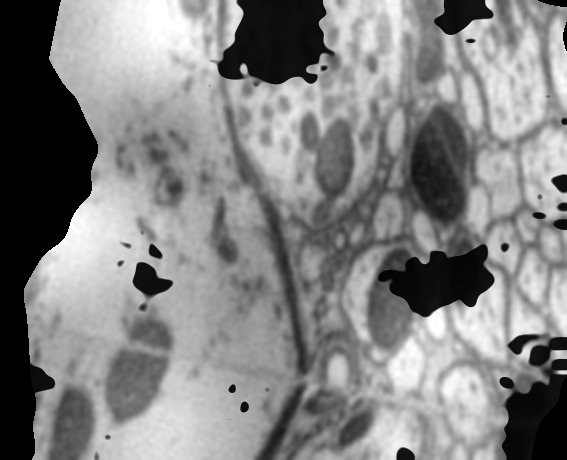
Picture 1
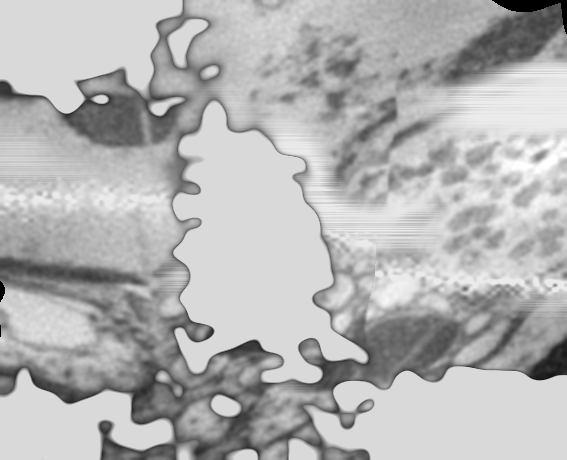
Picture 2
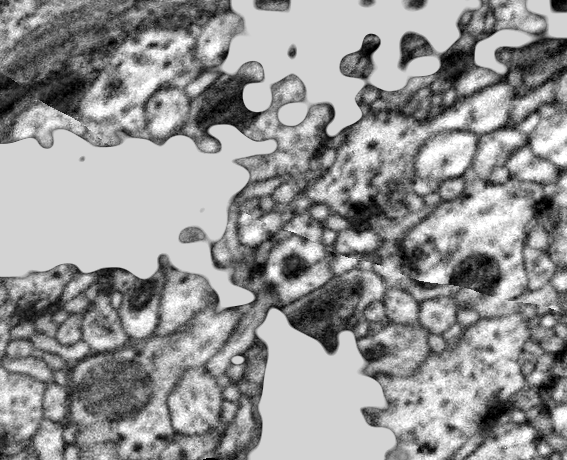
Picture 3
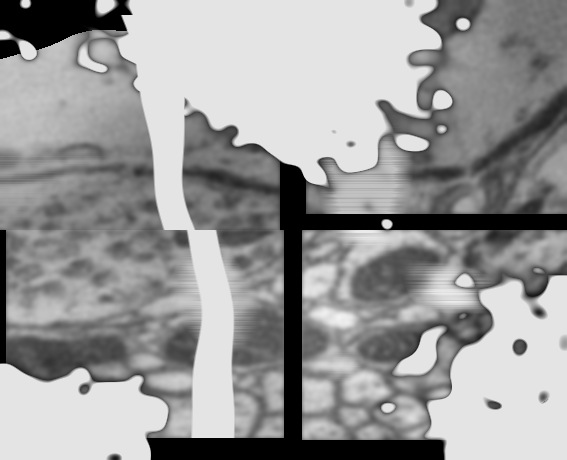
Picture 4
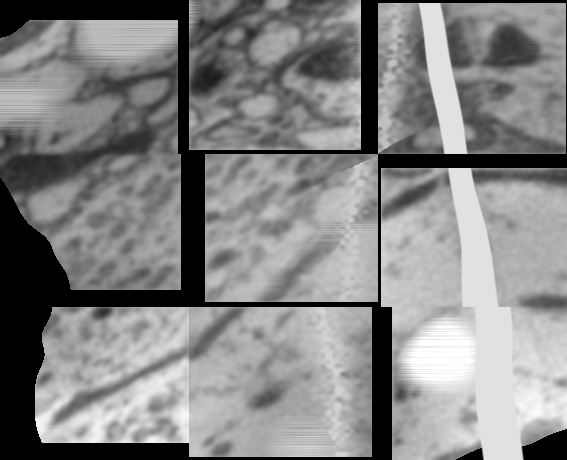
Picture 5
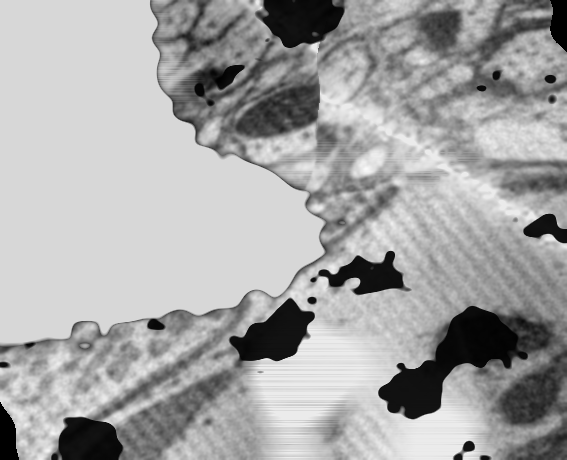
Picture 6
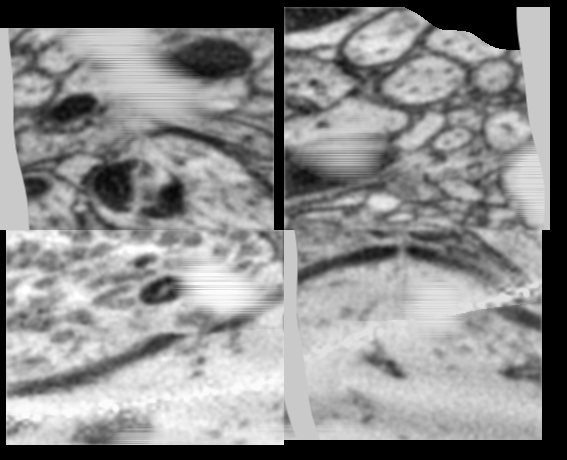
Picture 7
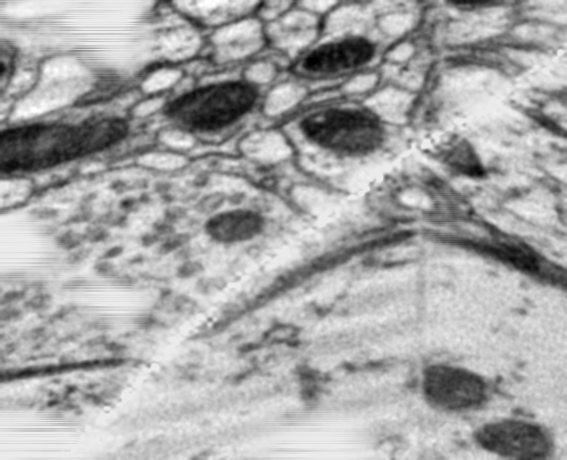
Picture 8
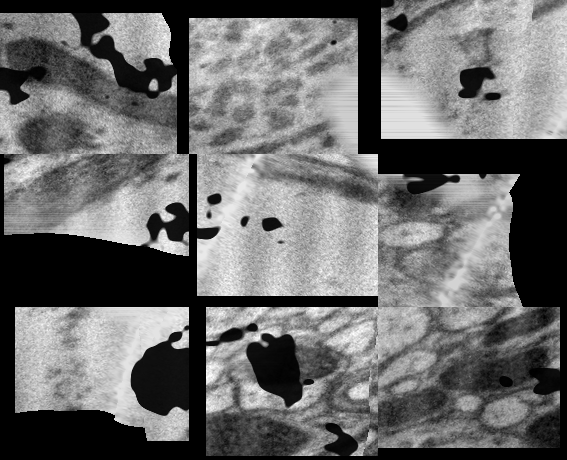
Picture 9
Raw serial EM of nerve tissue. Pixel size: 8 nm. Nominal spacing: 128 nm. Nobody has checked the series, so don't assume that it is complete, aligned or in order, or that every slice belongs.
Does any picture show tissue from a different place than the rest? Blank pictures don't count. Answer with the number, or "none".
3

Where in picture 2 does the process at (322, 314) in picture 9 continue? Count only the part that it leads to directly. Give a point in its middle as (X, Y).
(207, 421)

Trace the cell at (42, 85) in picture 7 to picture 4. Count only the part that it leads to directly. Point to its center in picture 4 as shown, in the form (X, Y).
(366, 388)

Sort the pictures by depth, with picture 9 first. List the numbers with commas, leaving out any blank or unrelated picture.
9, 6, 2, 1, 4, 8, 5, 7

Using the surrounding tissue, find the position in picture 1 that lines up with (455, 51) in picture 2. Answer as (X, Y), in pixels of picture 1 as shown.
(168, 19)

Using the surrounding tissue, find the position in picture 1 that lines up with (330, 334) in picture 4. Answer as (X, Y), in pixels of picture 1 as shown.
(447, 231)

